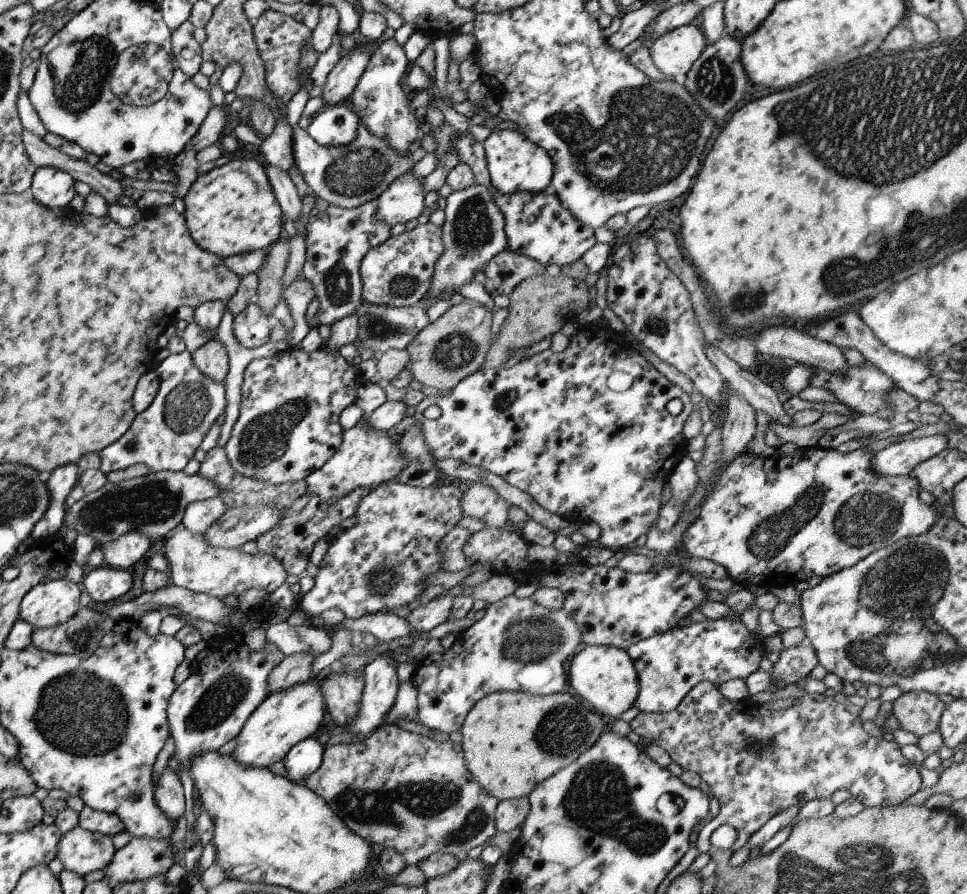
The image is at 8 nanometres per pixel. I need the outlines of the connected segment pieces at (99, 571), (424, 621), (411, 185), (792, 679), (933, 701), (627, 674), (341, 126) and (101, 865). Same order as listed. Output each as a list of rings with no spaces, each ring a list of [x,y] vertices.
[[[100,566],[84,572],[81,580],[93,605],[102,605],[123,596],[131,588],[131,573],[127,570]]]
[[[445,595],[411,610],[405,620],[416,633],[426,634],[429,630],[435,628],[437,624],[447,621],[451,611],[452,596]]]
[[[411,170],[405,171],[378,196],[376,217],[390,227],[416,219],[429,204],[430,197],[423,193],[423,179],[413,177]]]
[[[807,642],[783,649],[769,672],[771,683],[767,695],[773,696],[776,689],[787,684],[797,684],[817,663],[815,651]]]
[[[925,691],[901,693],[892,702],[891,713],[903,730],[917,738],[924,734],[933,734],[938,730],[938,722],[946,704],[936,694]]]
[[[588,645],[577,650],[569,666],[569,686],[592,710],[615,720],[633,706],[638,695],[637,673],[630,656],[623,649],[612,646]]]
[[[331,105],[323,107],[305,130],[317,144],[338,147],[355,140],[358,122],[358,116],[348,105]]]
[[[77,824],[61,834],[55,857],[63,869],[83,877],[92,870],[104,869],[114,852],[110,837],[83,830]]]

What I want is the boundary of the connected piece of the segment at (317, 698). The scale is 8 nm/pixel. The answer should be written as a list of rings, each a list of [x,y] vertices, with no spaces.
[[[325,674],[269,693],[243,723],[235,738],[237,744],[230,755],[246,767],[267,767],[273,762],[282,761],[287,751],[299,741],[316,736],[325,728],[328,720],[320,689],[323,678]]]

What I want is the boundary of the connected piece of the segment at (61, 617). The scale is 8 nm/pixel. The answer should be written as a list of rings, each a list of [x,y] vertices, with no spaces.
[[[66,578],[35,585],[21,599],[18,618],[33,629],[64,623],[77,612],[79,593],[77,583]]]

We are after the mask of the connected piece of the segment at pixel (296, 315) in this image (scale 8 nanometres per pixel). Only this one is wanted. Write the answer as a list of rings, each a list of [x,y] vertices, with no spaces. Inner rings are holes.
[[[294,280],[288,287],[285,287],[280,294],[280,298],[288,306],[289,314],[294,322],[291,332],[289,347],[298,347],[300,340],[307,334],[310,328],[305,322],[305,310],[307,304],[315,296],[312,284],[307,280]]]

